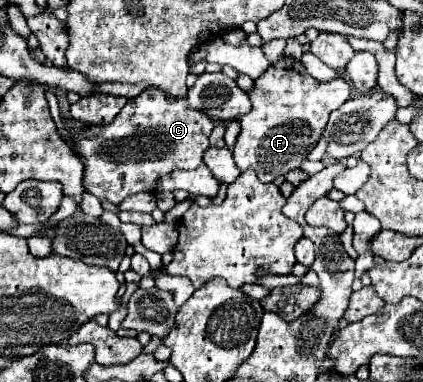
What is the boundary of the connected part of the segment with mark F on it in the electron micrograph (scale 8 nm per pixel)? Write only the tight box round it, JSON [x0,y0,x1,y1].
[232,58,350,182]

